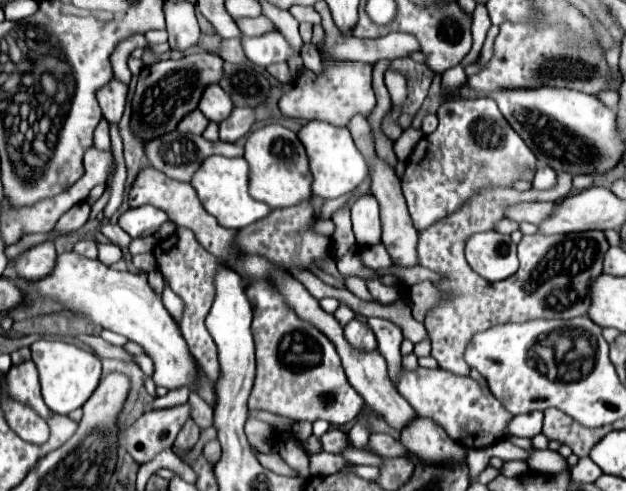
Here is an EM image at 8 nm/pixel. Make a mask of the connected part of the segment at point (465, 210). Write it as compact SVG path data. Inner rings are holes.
M557 173L557 183L551 189L539 191L515 191L515 189L495 189L487 193L479 193L471 197L457 213L447 219L431 225L427 231L419 233L419 261L423 267L443 273L445 279L437 285L445 295L443 301L427 315L425 327L429 331L429 339L433 345L431 355L437 359L441 369L469 375L469 367L463 367L463 353L469 345L469 339L477 331L487 331L493 325L501 323L523 323L529 319L571 319L577 315L585 315L591 297L589 283L601 275L603 255L609 249L609 243L601 231L585 231L585 233L569 233L569 235L527 235L519 243L519 269L515 275L489 283L483 281L465 261L465 243L469 235L479 231L495 229L495 225L505 217L507 207L523 203L523 201L561 201L571 191L573 175ZM447 289L451 291L451 299L447 299Z

